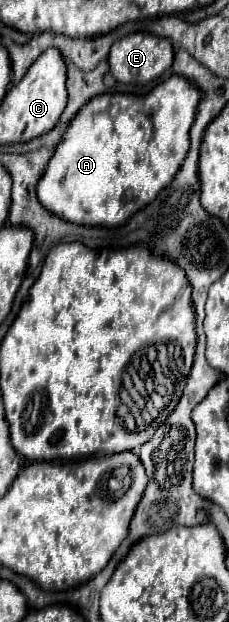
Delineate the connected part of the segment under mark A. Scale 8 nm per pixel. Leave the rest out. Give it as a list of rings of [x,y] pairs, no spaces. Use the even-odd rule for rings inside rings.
[[[171,74],[161,86],[145,96],[115,94],[91,98],[83,110],[71,120],[69,130],[55,148],[55,154],[39,180],[37,196],[55,216],[83,226],[117,226],[123,224],[143,206],[151,204],[157,194],[169,186],[189,152],[189,128],[195,120],[197,106],[203,100],[203,90],[177,74]]]

